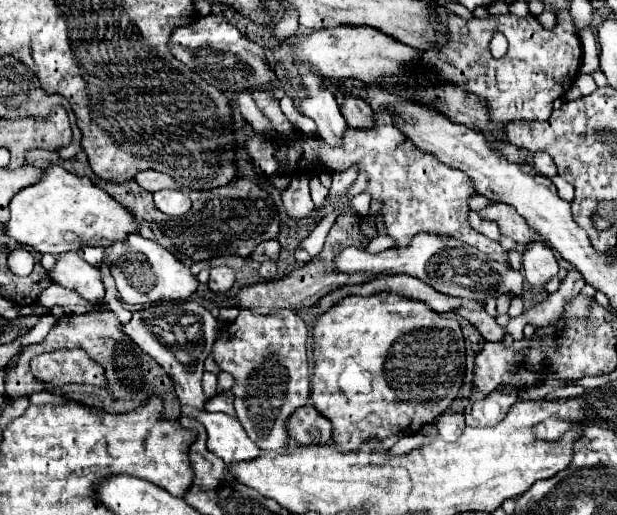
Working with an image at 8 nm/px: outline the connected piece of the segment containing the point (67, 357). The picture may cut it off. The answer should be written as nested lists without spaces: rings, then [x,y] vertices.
[[[83,349],[43,353],[31,359],[31,373],[35,379],[63,387],[67,383],[91,383],[107,387],[105,371]]]

